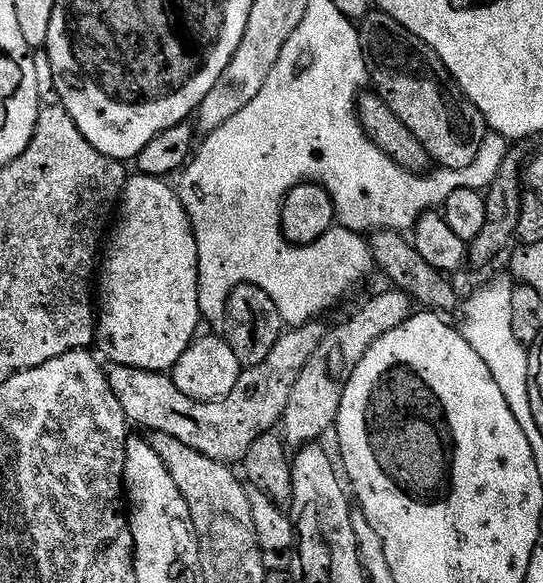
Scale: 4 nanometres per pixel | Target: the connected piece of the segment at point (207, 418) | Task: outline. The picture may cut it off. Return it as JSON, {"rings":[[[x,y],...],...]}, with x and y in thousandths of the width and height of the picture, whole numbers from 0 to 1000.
{"rings":[[[587,554],[530,563],[479,626],[442,638],[436,664],[405,688],[348,684],[348,678],[326,671],[326,657],[308,640],[284,640],[252,630],[204,626],[195,635],[197,654],[243,731],[258,729],[271,736],[263,739],[273,744],[315,746],[328,758],[341,760],[341,767],[355,767],[355,774],[370,774],[370,780],[400,794],[433,801],[446,792],[470,755],[501,741],[519,724],[525,691],[532,691],[532,671],[540,671],[540,657],[547,657],[554,630],[569,623],[569,609],[584,602],[597,569],[597,559],[587,559]]]}

